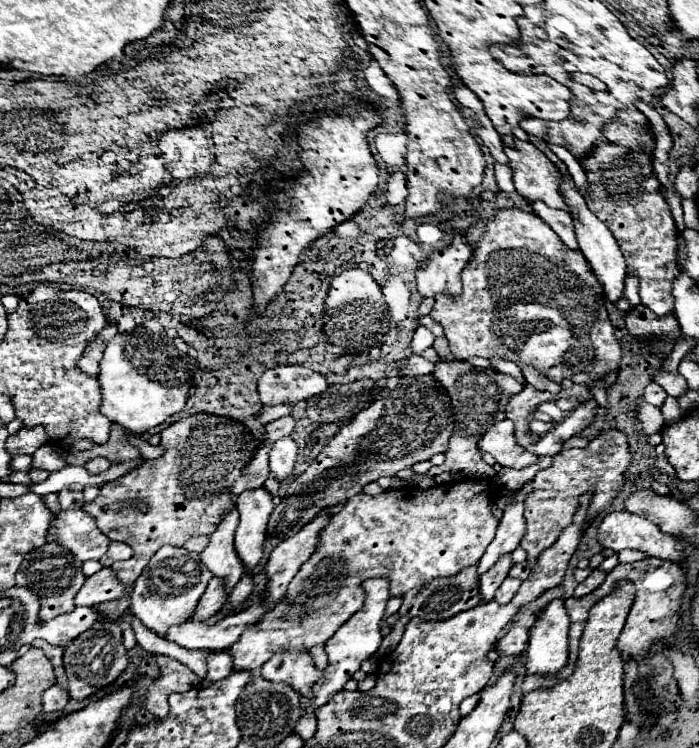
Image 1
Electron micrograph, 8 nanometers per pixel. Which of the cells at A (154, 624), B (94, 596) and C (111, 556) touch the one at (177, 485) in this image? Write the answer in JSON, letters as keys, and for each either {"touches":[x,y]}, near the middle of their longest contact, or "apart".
{"A":{"touches":[152,556]},"B":{"touches":[117,579]},"C":{"touches":[125,544]}}

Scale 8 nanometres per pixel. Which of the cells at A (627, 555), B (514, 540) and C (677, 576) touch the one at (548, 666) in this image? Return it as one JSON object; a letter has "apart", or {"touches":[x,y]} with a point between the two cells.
{"A":"apart","B":"apart","C":{"touches":[567,654]}}

